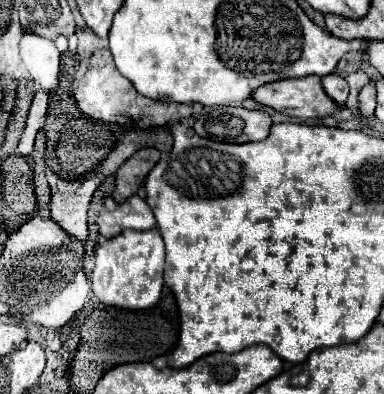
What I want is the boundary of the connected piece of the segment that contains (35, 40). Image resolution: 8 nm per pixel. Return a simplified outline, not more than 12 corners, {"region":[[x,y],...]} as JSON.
{"region":[[24,32],[20,56],[38,88],[56,88],[60,52]]}

